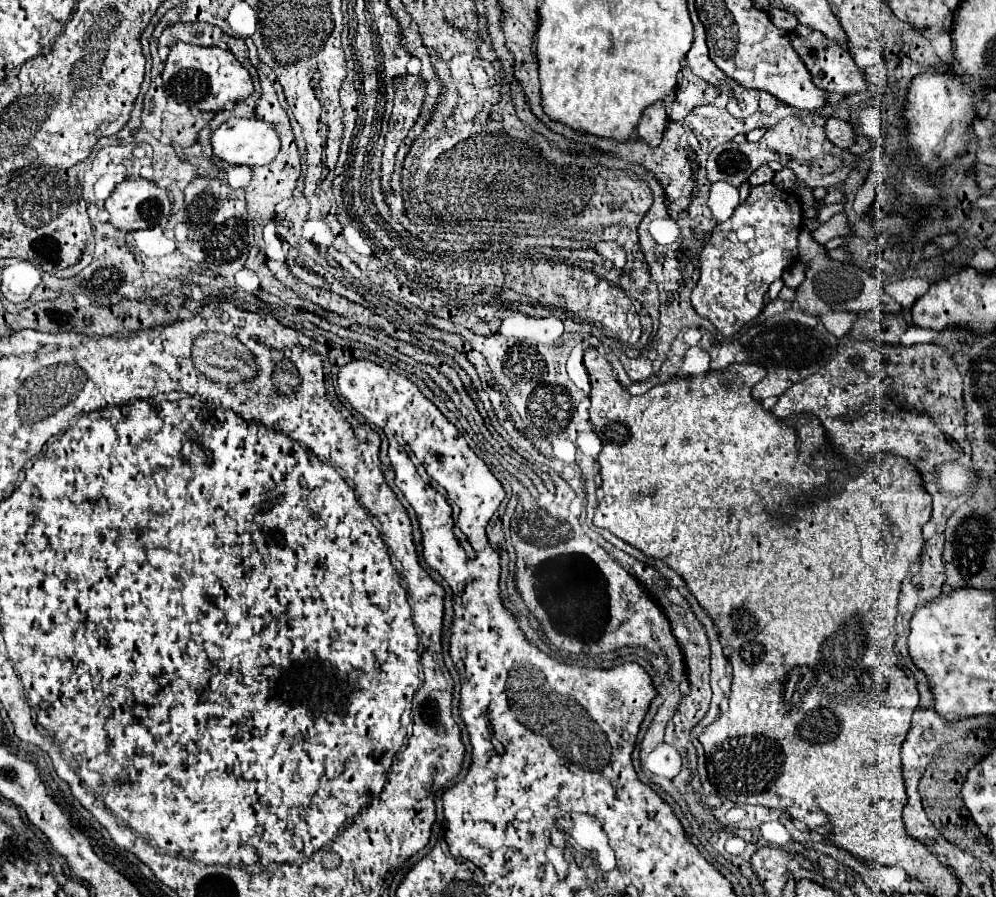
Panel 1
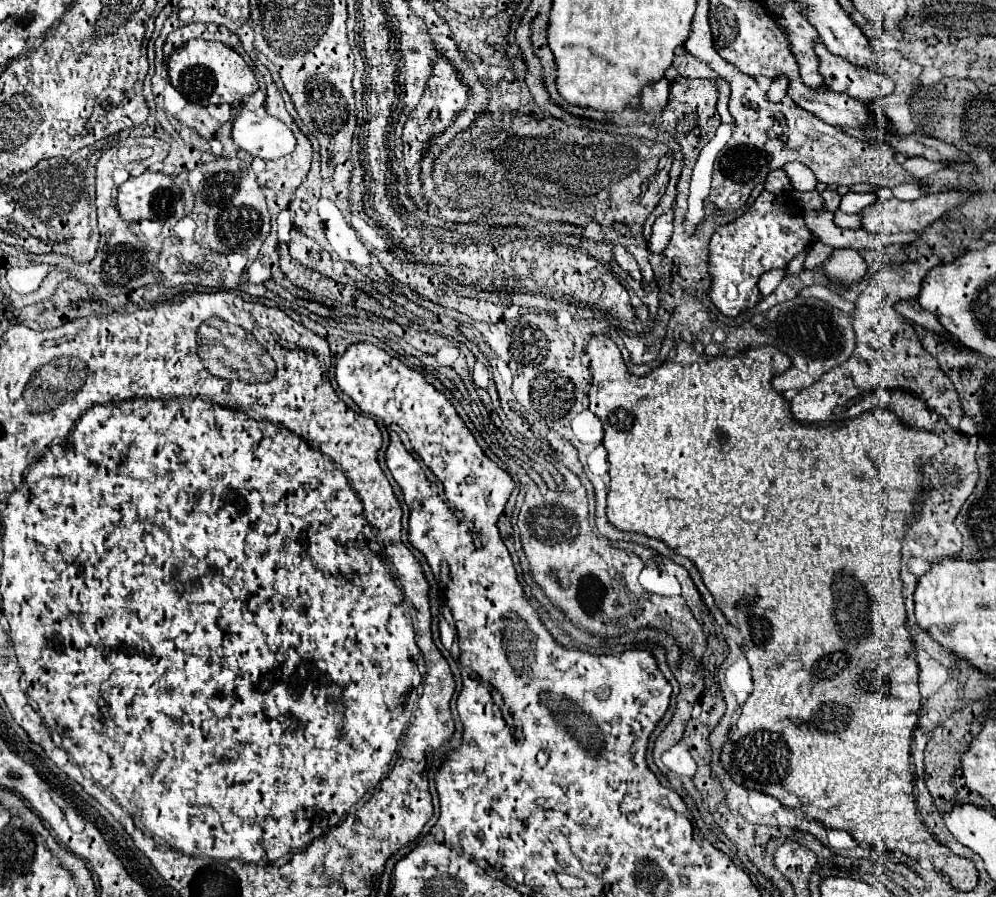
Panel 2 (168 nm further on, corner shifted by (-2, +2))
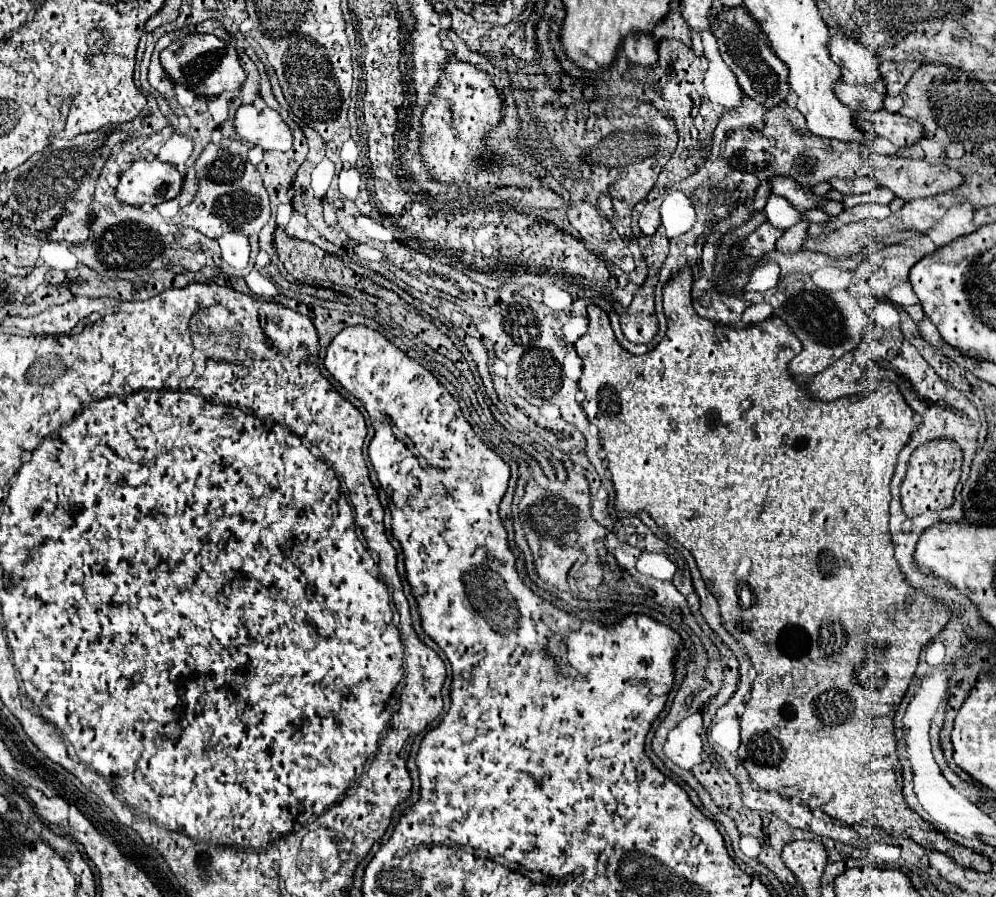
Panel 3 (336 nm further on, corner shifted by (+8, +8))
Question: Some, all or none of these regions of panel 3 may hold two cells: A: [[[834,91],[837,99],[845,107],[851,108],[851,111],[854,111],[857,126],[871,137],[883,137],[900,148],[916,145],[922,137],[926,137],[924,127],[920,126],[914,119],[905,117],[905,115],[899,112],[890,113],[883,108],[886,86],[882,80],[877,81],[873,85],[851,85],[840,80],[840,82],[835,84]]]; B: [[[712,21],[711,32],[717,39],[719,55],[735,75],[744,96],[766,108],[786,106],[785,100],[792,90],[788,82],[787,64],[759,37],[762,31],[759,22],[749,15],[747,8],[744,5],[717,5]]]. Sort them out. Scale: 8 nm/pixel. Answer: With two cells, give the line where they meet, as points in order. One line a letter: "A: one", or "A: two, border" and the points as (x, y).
A: two, border (883, 109), (868, 110), (854, 112)
B: one

